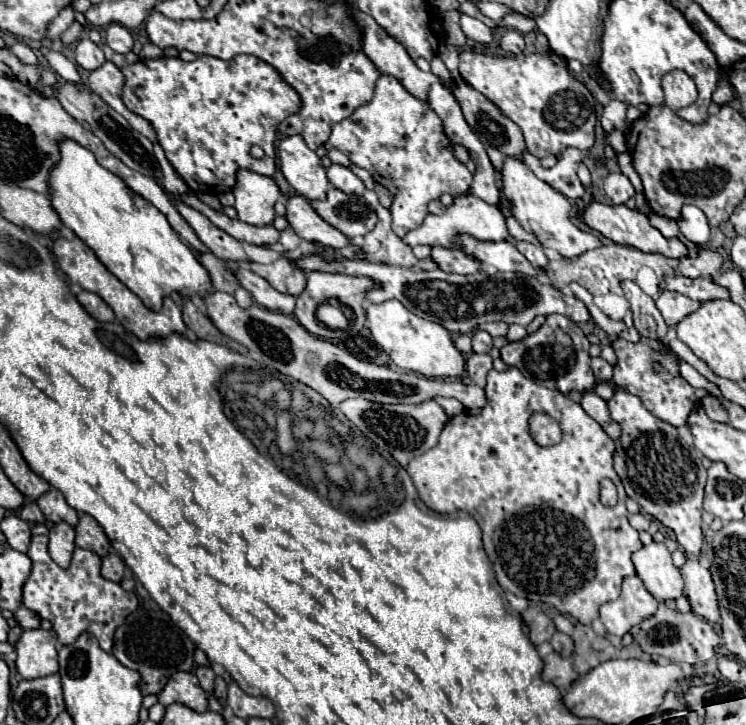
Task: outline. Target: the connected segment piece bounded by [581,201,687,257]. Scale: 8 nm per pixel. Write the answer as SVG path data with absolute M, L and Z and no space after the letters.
M589 203L583 213L581 213L581 219L585 225L589 225L591 229L599 231L601 235L613 239L615 243L621 243L621 245L631 245L631 247L637 247L641 251L653 251L653 253L663 253L665 257L683 257L687 255L687 247L675 237L675 239L665 239L651 223L649 219L639 213L637 209L627 209L627 205L615 205L615 207L609 207L609 205L603 205L603 203Z

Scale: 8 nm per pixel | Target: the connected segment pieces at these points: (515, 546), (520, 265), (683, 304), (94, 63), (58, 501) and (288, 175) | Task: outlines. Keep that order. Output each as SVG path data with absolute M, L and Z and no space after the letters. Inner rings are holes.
M509 367L503 373L497 373L495 369L489 371L485 393L485 407L465 409L463 413L451 417L439 437L439 443L421 457L415 457L407 465L407 471L421 501L429 509L435 513L461 509L473 515L473 519L481 525L483 545L497 581L505 591L529 601L547 603L561 615L571 615L581 625L591 625L599 615L599 607L621 595L623 577L635 573L631 555L641 547L639 533L627 521L627 495L613 469L615 441L583 411L579 403L571 401L557 389L533 383L515 367ZM533 411L555 417L561 423L561 431L565 431L565 439L551 447L533 443L533 437L529 435L529 415L533 415ZM605 477L617 483L619 503L615 507L605 507L599 501L599 481ZM495 535L503 535L507 543L511 539L511 547L495 545Z
M461 239L461 247L465 247L465 253L481 261L483 271L493 273L509 273L537 275L537 269L531 267L531 263L515 249L511 241L501 243L477 243L477 239Z
M663 291L659 295L659 299L655 301L655 305L661 311L661 315L669 327L677 325L683 317L687 317L689 313L697 311L697 307L701 307L699 301L693 301L687 295L681 295L675 291Z
M81 39L77 43L75 59L77 59L77 65L81 65L87 71L95 71L97 67L101 67L105 63L105 55L103 55L101 47L97 43L93 43L91 39Z
M49 489L45 495L41 495L41 497L37 499L37 505L41 507L45 519L51 521L51 523L61 523L61 521L65 521L65 523L69 523L71 527L75 527L75 525L79 523L77 511L67 505L63 493L57 491L57 489Z
M285 137L277 147L277 155L285 179L299 195L307 199L325 199L329 189L325 167L319 155L305 145L303 137Z

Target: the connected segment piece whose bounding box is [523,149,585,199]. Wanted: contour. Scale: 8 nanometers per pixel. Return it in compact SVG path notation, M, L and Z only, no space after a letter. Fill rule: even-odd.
M567 149L563 157L557 161L555 167L543 169L539 159L535 155L529 155L529 151L523 151L523 161L525 165L545 183L549 183L553 189L563 193L569 199L577 199L585 193L585 187L577 179L577 163L583 159L583 153L577 149Z

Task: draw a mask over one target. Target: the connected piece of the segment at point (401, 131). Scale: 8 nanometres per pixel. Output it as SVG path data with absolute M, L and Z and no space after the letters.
M389 75L377 79L375 95L369 103L357 107L349 119L333 127L325 147L345 153L351 163L367 169L377 183L393 193L391 215L393 229L399 237L423 223L431 199L439 199L441 193L459 197L469 191L473 181L469 169L455 159L451 141L443 133L441 119L425 101L413 97L395 77Z

